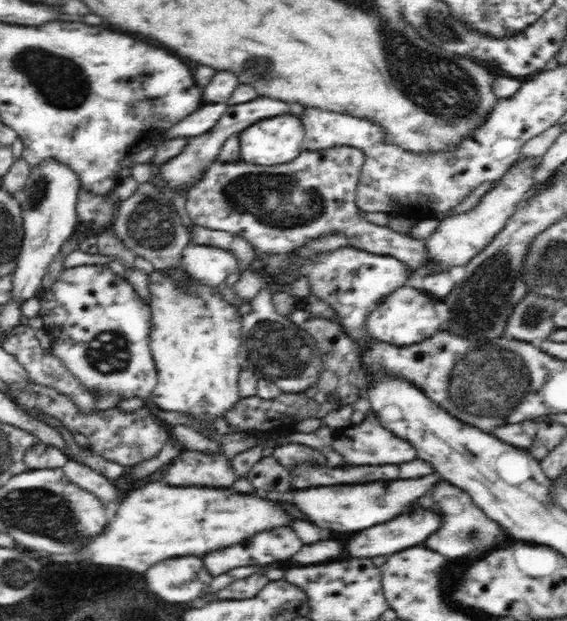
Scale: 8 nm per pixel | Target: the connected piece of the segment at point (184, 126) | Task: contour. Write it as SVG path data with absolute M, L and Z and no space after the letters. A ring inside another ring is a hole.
M218 103L214 105L204 104L197 111L194 111L186 120L180 121L171 129L161 131L161 137L172 140L176 137L196 137L203 133L208 133L216 123L220 121L222 115L226 112L227 103Z

